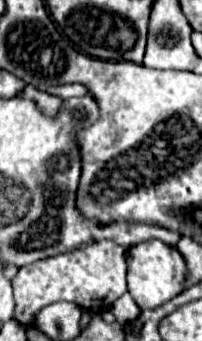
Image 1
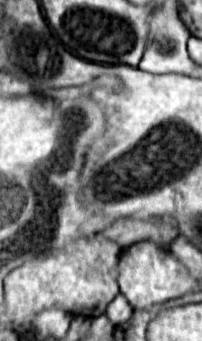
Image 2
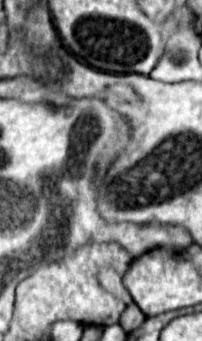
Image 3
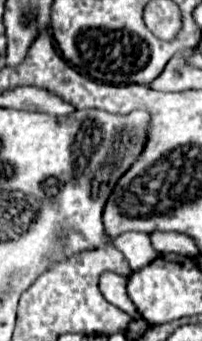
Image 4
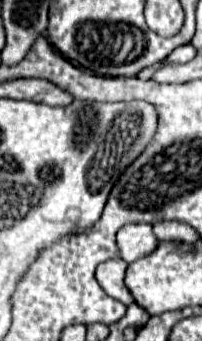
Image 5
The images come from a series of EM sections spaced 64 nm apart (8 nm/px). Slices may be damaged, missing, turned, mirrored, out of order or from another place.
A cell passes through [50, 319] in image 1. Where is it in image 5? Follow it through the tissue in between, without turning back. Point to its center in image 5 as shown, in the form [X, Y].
[72, 339]

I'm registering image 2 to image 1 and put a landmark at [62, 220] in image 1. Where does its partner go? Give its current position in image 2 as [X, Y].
[56, 223]

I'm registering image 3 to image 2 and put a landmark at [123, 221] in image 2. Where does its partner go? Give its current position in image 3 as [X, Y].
[135, 230]

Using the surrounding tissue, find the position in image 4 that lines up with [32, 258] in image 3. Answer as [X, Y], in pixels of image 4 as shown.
[35, 270]

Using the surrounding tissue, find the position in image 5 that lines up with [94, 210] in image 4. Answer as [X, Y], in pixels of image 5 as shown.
[91, 202]

